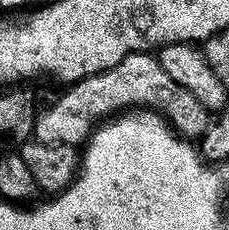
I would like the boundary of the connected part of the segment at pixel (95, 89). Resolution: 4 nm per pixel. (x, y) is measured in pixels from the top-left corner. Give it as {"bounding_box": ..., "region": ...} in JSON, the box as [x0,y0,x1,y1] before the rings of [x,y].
{"bounding_box":[33,52,211,145],"region":[[[133,52],[123,58],[123,62],[94,76],[77,80],[64,91],[50,108],[42,107],[38,111],[33,136],[39,142],[84,145],[98,124],[133,109],[160,112],[174,132],[190,142],[200,141],[211,127],[210,109],[204,108],[191,90],[183,90],[183,86],[179,86],[179,82],[175,82],[175,78],[171,78],[163,66],[159,66],[156,55],[149,52]]]}

